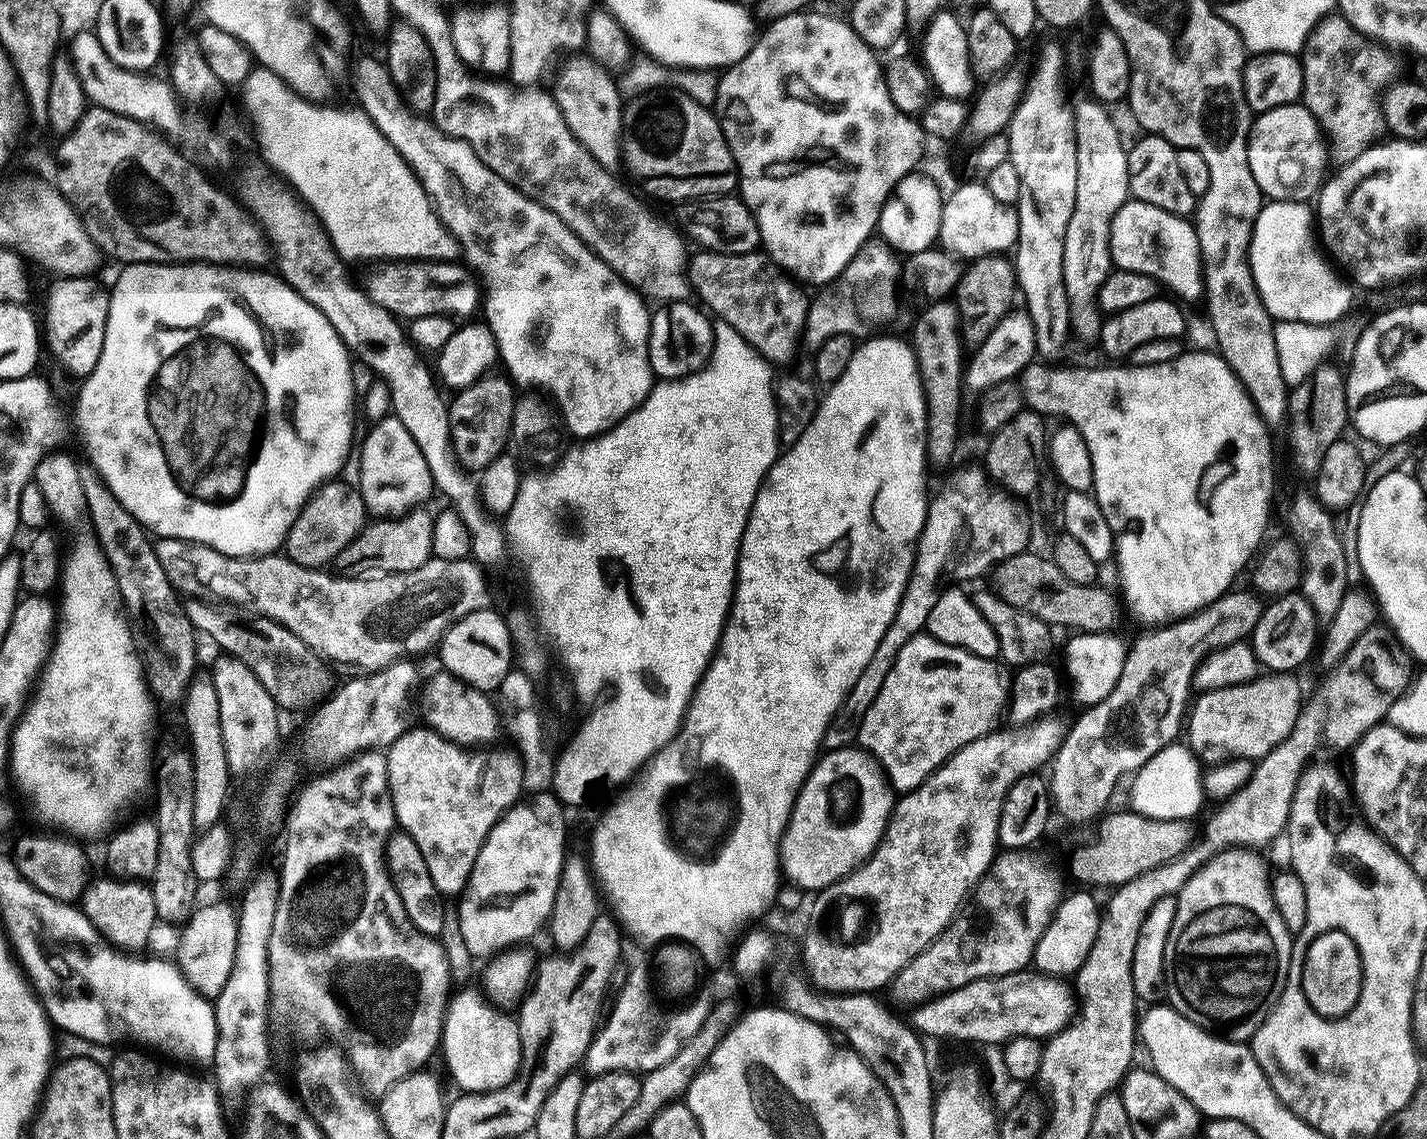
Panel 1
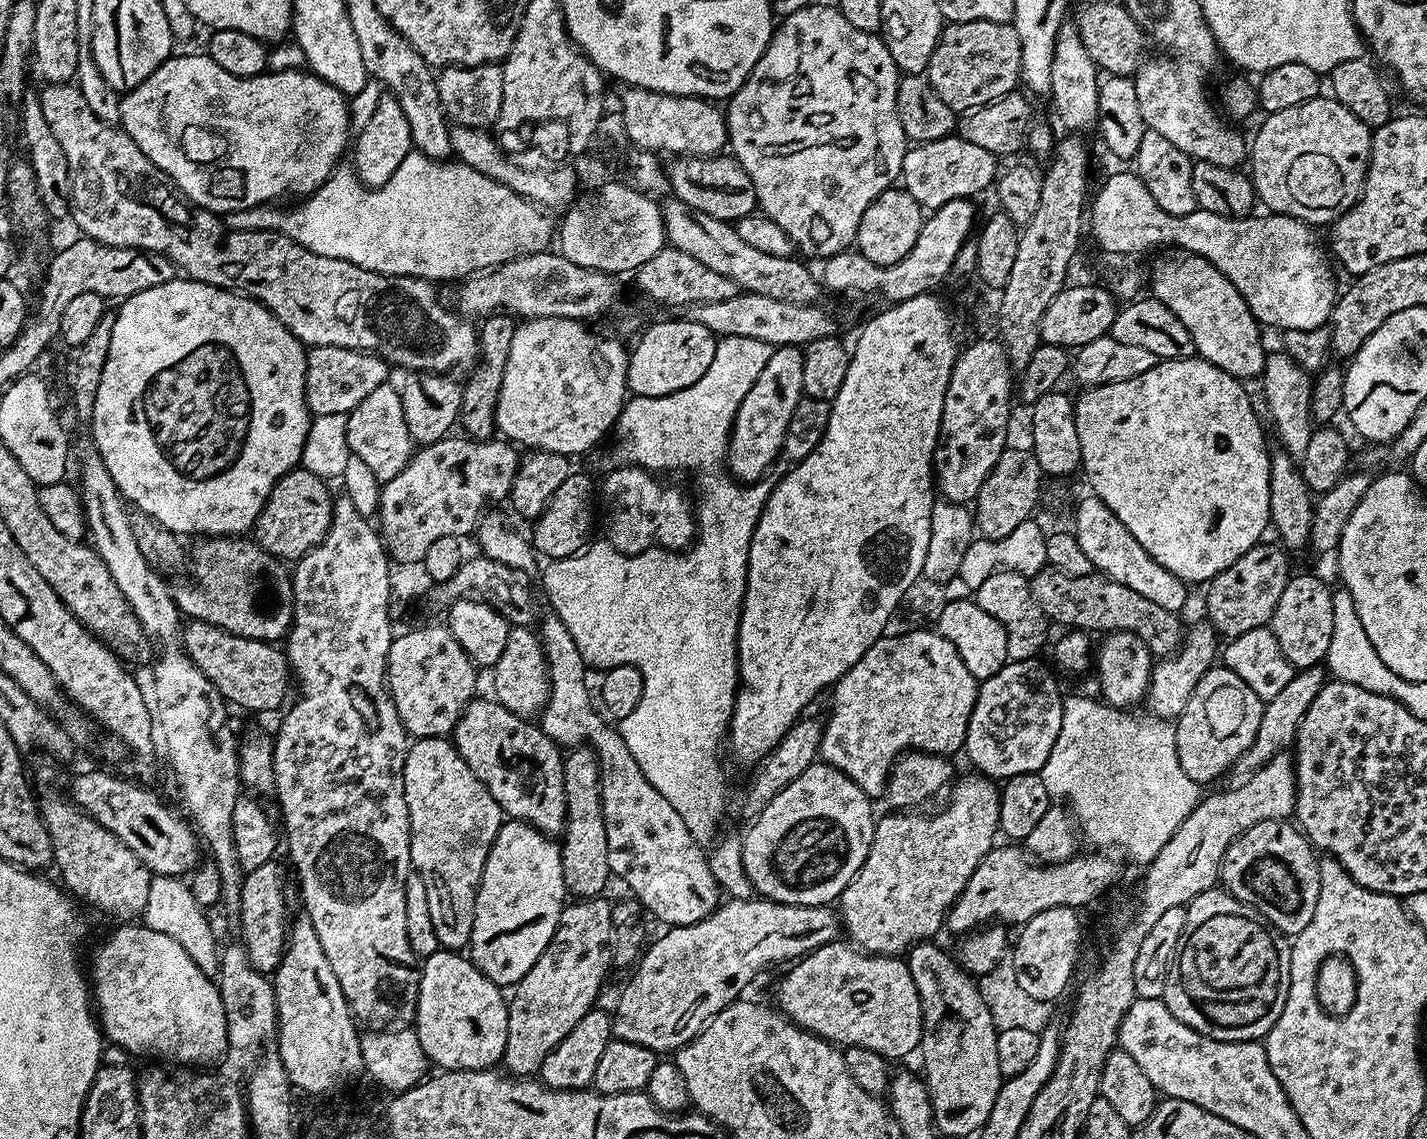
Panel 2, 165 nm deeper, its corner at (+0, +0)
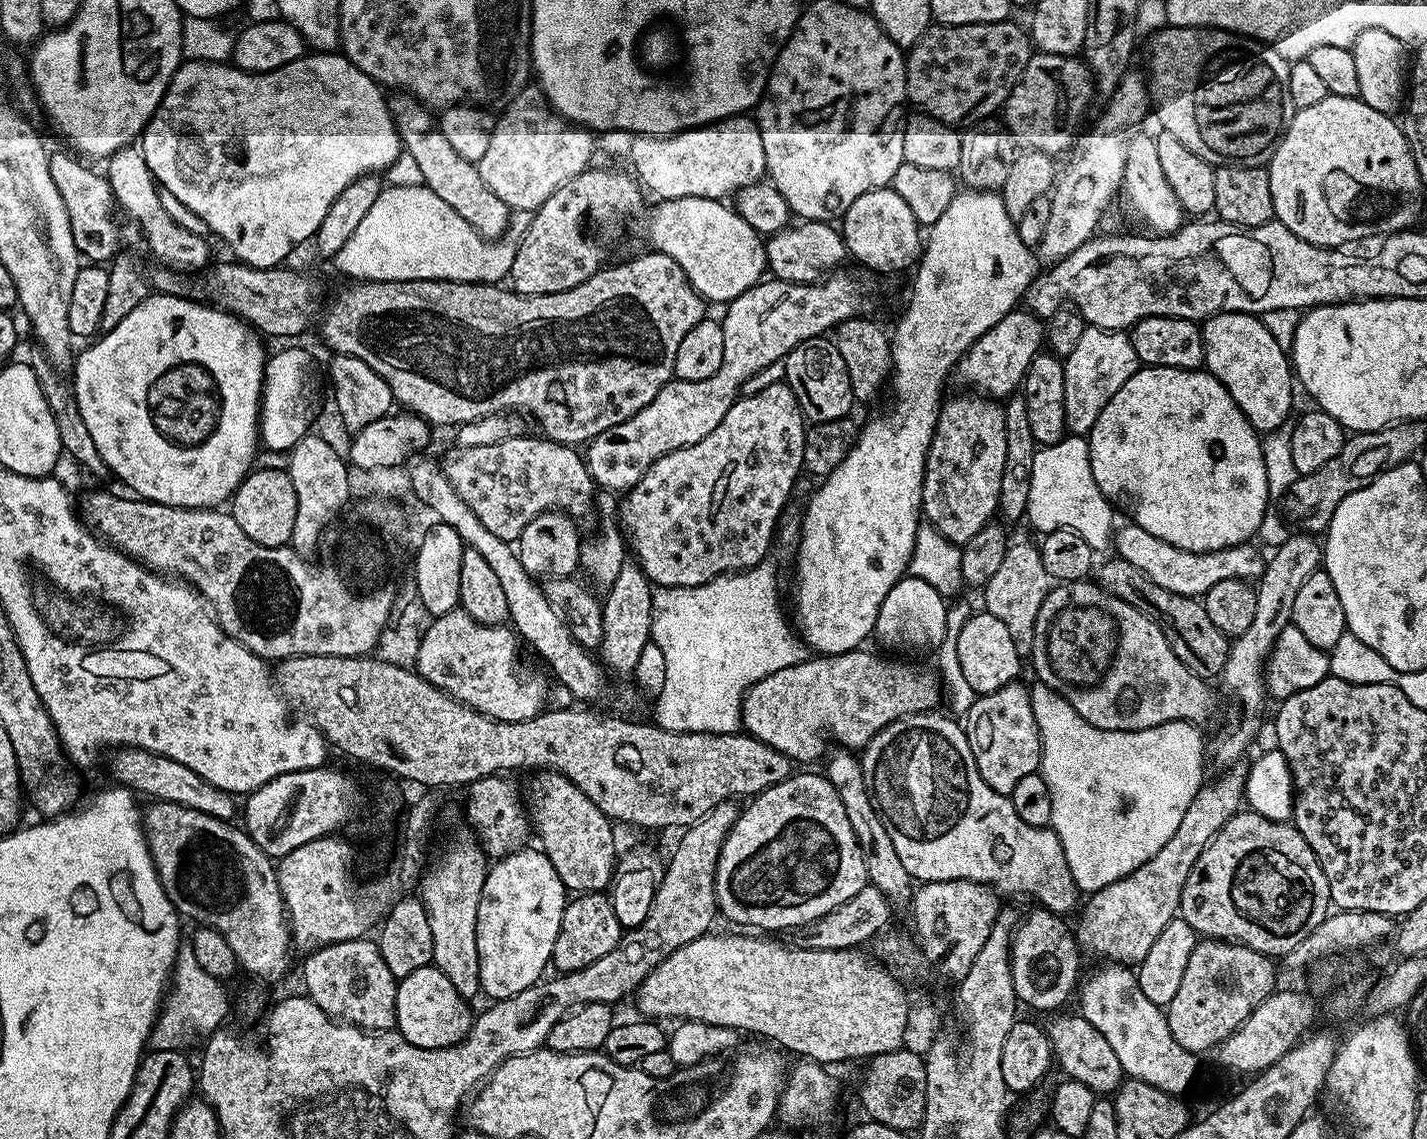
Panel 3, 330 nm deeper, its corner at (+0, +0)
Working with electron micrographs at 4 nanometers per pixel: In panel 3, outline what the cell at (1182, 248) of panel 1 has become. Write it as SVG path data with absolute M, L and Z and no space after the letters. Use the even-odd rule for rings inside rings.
M1219 312L1203 321L1203 367L1226 386L1230 398L1234 398L1257 433L1267 434L1289 423L1294 369L1285 345L1283 348L1260 320L1259 315L1250 312Z

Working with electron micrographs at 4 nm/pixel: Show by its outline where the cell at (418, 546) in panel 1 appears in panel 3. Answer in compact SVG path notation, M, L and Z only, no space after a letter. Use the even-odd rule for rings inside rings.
M513 434L501 444L457 447L456 452L448 456L446 471L449 482L455 486L460 497L478 516L478 522L482 522L482 526L486 526L490 534L498 534L498 538L509 542L519 541L522 530L526 530L528 523L543 512L563 510L577 522L583 521L583 516L588 516L592 512L594 481L588 472L585 457L581 453L579 456L576 453L579 451L575 447L559 444L547 438L539 439Z

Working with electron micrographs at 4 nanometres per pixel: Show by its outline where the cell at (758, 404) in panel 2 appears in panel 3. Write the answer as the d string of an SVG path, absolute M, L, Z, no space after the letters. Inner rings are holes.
M783 382L768 384L765 388L760 388L757 392L741 395L735 404L726 410L726 418L702 442L687 444L684 448L674 450L662 458L658 458L642 474L642 478L633 488L627 489L623 493L624 501L620 504L620 524L624 527L623 535L626 537L627 547L634 555L635 563L640 565L653 585L662 588L697 588L699 584L710 582L714 578L723 576L726 572L742 572L746 568L754 568L761 564L769 555L768 547L778 532L780 517L785 515L784 503L792 496L792 487L796 484L796 475L801 475L804 466L804 434L806 431L806 421L802 410L798 406L798 398L794 398L794 390Z

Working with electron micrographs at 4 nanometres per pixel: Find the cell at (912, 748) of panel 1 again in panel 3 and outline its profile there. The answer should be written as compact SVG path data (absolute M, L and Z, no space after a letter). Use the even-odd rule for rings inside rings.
M857 650L854 652L843 652L840 656L826 656L823 654L813 655L811 658L805 658L798 664L791 664L786 666L782 670L778 670L774 674L770 674L766 678L759 680L757 684L751 684L748 687L747 692L744 693L744 699L742 701L742 728L747 735L752 736L755 740L761 740L766 742L770 746L774 746L774 750L778 750L782 754L786 754L788 759L793 762L799 762L801 765L808 766L811 760L816 760L825 755L826 747L824 748L824 739L827 738L828 732L837 741L837 745L843 746L849 750L860 750L863 749L865 744L868 744L874 738L874 734L878 734L878 730L882 730L890 722L894 722L898 718L903 716L909 716L915 712L927 712L937 707L936 703L941 703L942 696L936 693L936 682L938 686L938 680L932 676L927 676L924 672L919 672L912 664L903 664L903 659L890 658L894 660L887 660L887 655L881 654L882 656L875 656L872 652L864 652L865 650Z

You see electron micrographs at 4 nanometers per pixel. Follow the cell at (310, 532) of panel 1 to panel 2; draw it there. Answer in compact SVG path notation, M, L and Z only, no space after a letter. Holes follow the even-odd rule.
M303 466L293 468L281 480L277 480L258 521L258 529L260 528L258 540L265 552L269 552L270 555L285 562L296 562L299 561L301 556L307 555L313 548L317 548L323 543L332 525L332 510L334 507L334 496L328 493L327 486L329 485L323 479L312 472L308 472Z

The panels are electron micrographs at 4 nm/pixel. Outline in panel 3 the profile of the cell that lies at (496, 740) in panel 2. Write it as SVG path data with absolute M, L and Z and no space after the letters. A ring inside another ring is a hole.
M544 770L533 776L530 824L535 839L540 839L539 847L550 858L550 866L554 866L569 893L604 892L612 883L618 859L613 821L560 773Z

